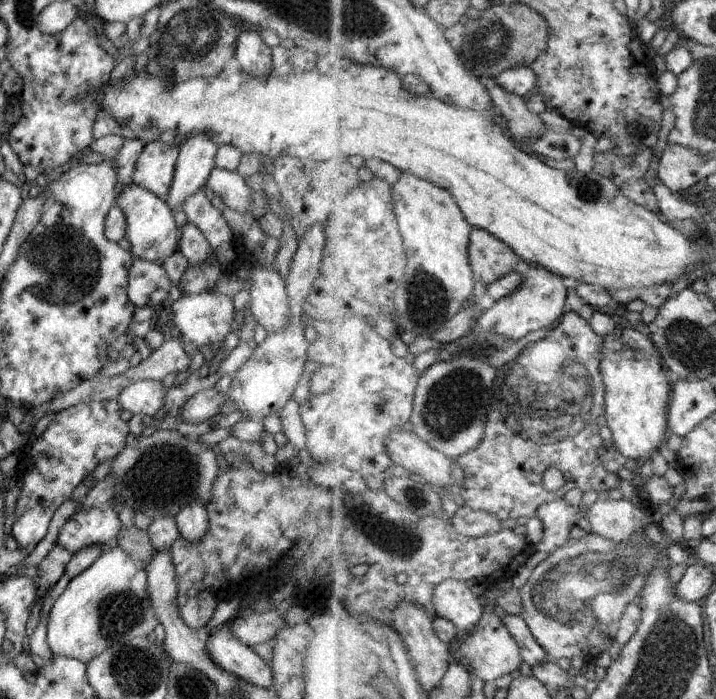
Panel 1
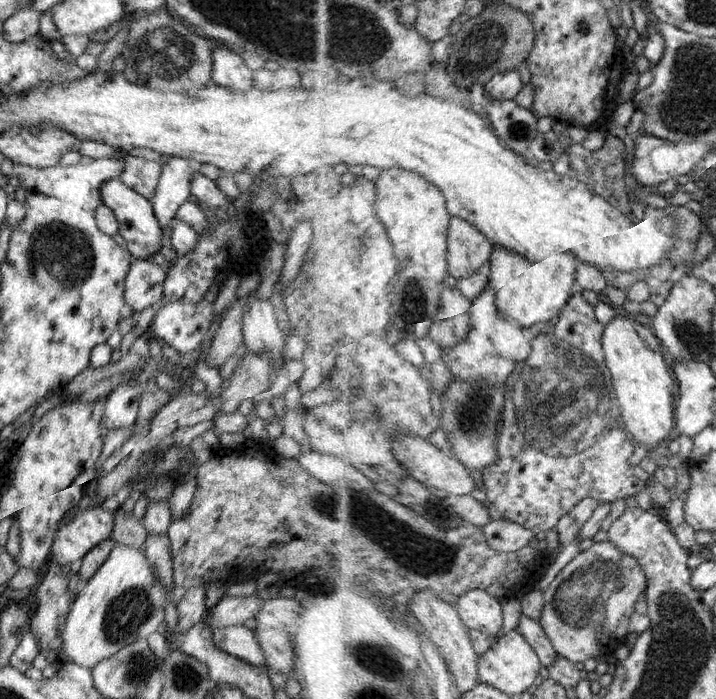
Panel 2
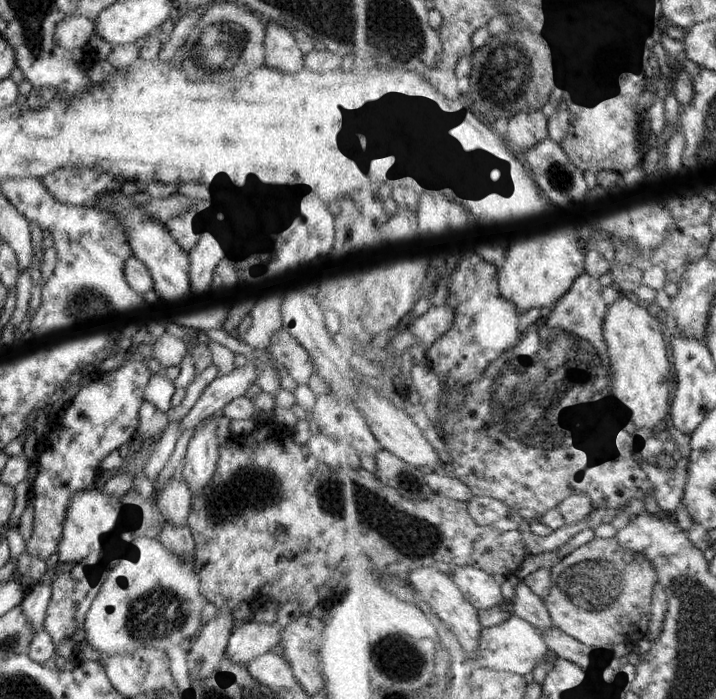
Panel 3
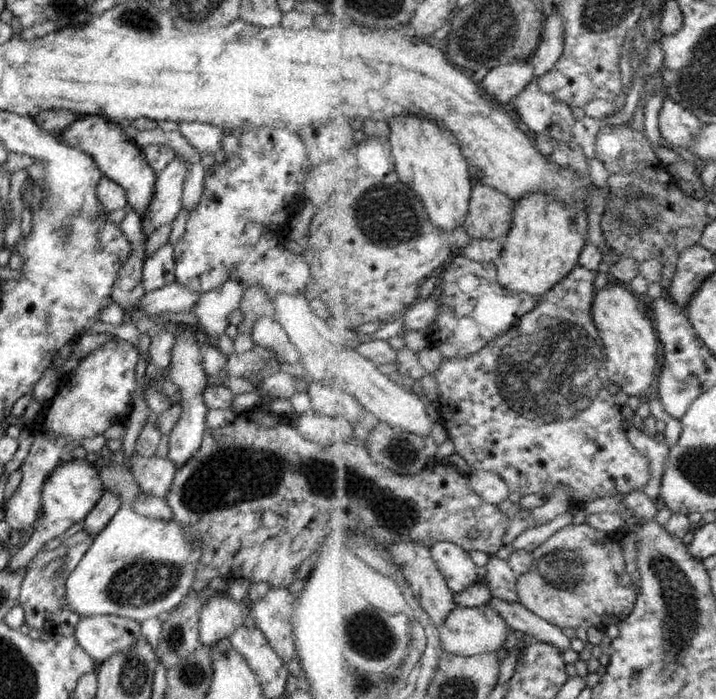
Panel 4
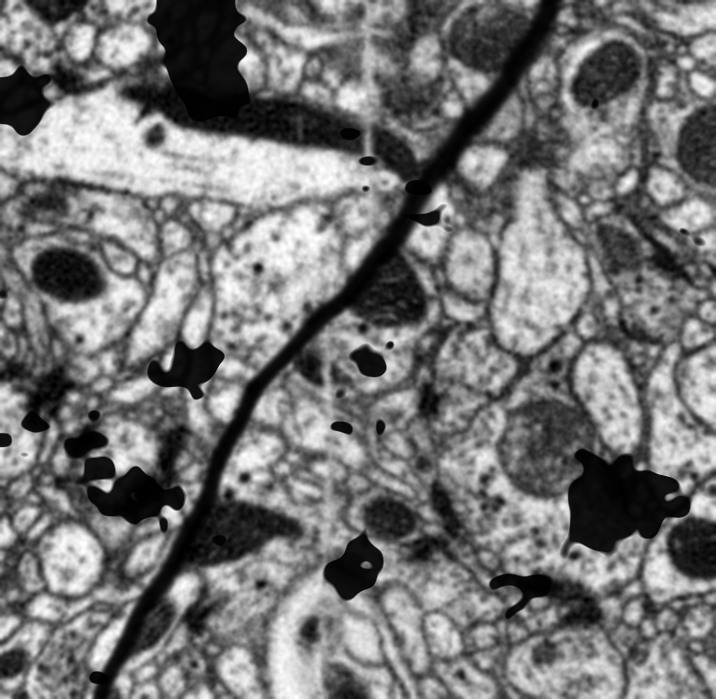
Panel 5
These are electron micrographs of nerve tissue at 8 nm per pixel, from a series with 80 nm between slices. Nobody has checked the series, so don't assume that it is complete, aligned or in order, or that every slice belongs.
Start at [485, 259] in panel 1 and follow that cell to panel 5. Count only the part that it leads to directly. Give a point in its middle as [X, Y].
[471, 270]

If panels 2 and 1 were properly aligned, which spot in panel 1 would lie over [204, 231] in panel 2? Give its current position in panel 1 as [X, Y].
[214, 225]

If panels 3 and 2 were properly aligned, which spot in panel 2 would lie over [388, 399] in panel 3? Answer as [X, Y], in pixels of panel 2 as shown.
[403, 417]

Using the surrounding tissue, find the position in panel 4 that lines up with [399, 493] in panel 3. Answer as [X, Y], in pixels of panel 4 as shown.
[394, 470]

